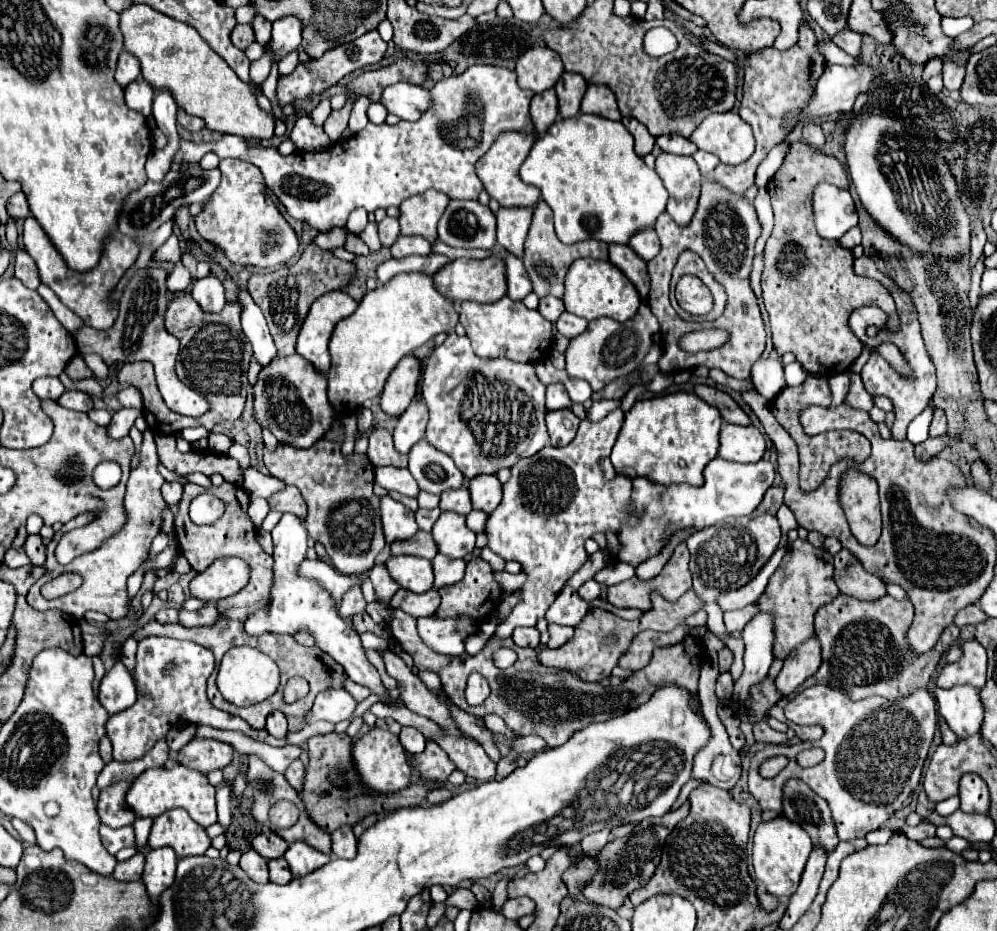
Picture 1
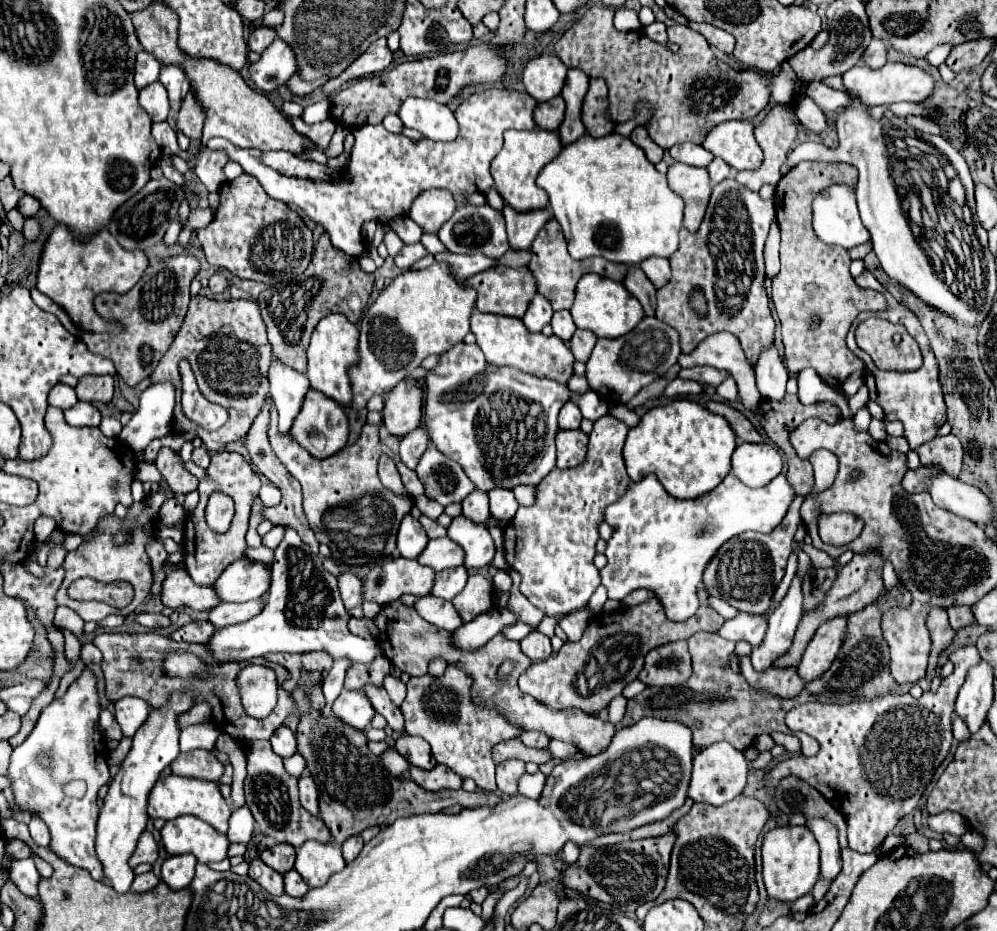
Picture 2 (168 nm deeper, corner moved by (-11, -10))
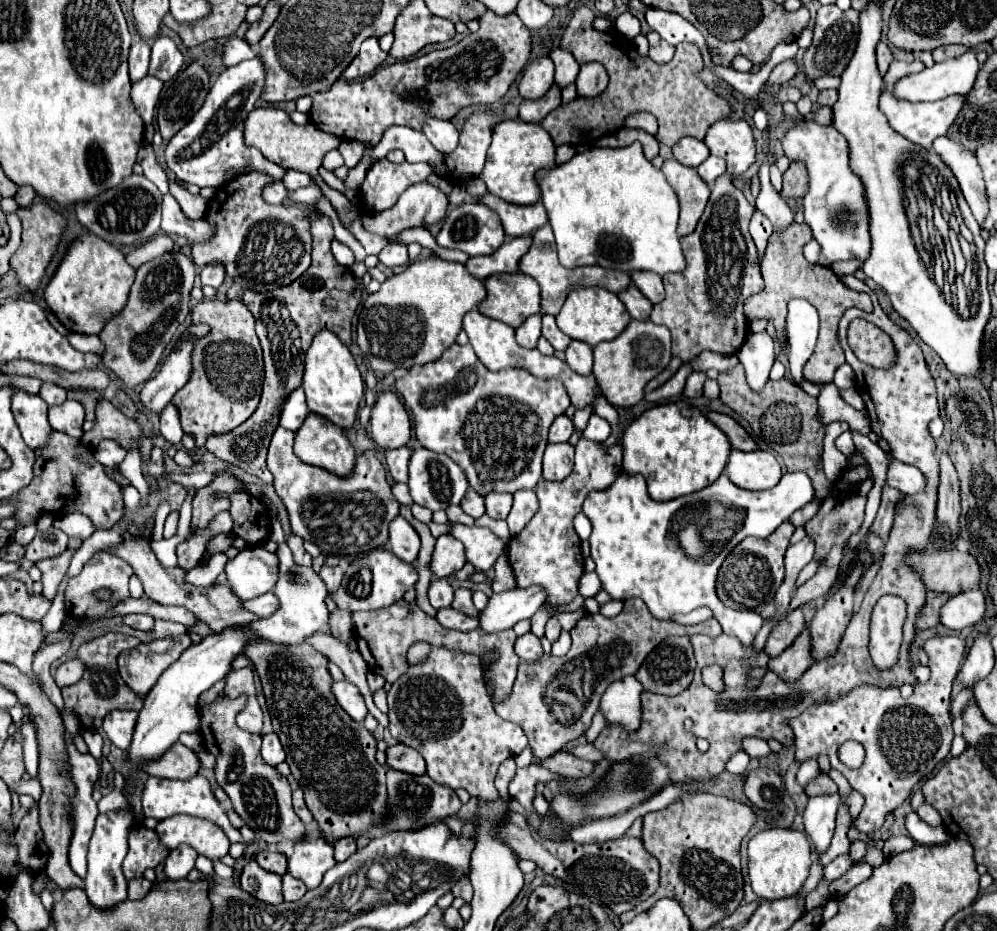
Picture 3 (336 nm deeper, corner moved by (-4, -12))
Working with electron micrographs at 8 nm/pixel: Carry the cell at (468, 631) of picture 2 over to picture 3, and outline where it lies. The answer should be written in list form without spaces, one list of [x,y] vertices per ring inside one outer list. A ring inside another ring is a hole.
[[[542,587],[512,589],[504,593],[494,593],[480,613],[480,629],[484,631],[504,631],[522,619],[530,619],[544,603],[548,593]]]

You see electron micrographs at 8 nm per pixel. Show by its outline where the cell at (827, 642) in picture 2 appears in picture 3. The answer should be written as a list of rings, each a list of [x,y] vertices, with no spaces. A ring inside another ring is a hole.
[[[854,567],[844,581],[844,585],[826,599],[822,609],[816,611],[812,623],[808,625],[812,633],[812,655],[814,659],[824,659],[824,655],[832,655],[836,651],[840,635],[846,631],[846,625],[852,617],[852,599],[854,587],[860,581],[864,567]]]

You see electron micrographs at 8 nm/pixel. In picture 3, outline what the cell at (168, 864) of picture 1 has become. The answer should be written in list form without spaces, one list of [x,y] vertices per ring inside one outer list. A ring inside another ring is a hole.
[[[180,845],[176,849],[170,851],[166,863],[164,863],[164,871],[170,879],[180,879],[186,877],[192,869],[194,869],[194,861],[196,861],[198,853],[188,847],[188,845]]]

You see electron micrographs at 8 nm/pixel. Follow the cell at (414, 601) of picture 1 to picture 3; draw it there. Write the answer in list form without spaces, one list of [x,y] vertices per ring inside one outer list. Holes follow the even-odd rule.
[[[448,607],[444,611],[438,611],[436,621],[446,629],[458,629],[458,631],[474,631],[478,627],[478,617],[464,615],[464,613],[460,613],[452,607]]]

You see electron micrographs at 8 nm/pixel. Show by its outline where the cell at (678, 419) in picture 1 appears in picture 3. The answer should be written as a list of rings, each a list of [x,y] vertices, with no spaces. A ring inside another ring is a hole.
[[[664,403],[644,411],[622,435],[622,469],[630,475],[644,475],[648,495],[654,501],[670,501],[714,483],[730,455],[728,437],[710,423],[698,409],[686,417],[678,403]]]

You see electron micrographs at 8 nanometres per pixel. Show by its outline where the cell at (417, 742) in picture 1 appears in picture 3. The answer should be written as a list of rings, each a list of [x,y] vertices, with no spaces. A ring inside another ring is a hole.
[[[400,743],[400,745],[388,747],[386,755],[388,755],[388,767],[392,767],[396,771],[410,773],[410,775],[424,775],[426,773],[424,757],[412,747],[404,747]]]

